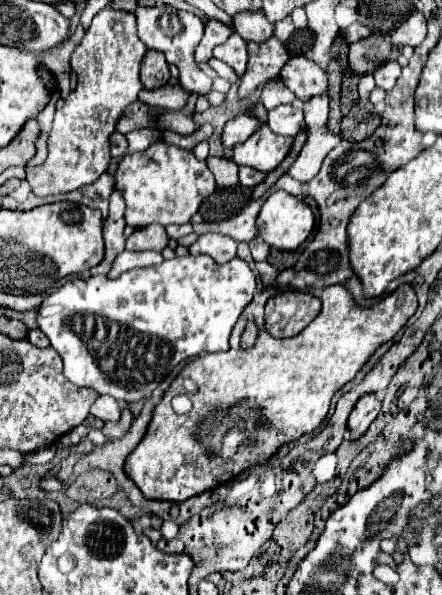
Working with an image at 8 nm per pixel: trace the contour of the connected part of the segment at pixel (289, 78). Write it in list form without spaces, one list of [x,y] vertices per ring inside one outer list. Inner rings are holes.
[[[291,56],[289,62],[281,68],[281,82],[297,96],[299,102],[309,100],[315,94],[327,90],[327,74],[307,56]]]

